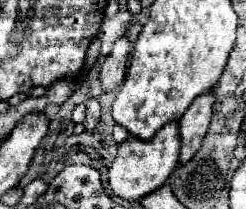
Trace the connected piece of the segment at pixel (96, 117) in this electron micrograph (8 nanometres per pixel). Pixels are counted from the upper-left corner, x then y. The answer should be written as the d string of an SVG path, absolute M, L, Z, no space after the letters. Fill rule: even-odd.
M90 98L86 106L88 106L88 112L86 112L84 126L86 126L86 130L94 130L96 124L100 122L100 104L98 104L96 98Z

